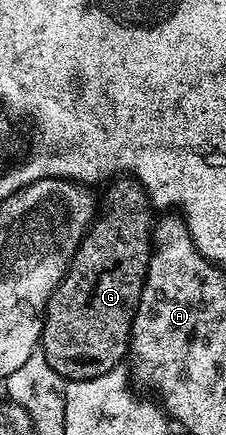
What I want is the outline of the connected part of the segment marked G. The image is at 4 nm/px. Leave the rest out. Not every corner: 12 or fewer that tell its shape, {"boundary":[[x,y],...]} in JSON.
{"boundary":[[115,179],[50,295],[67,382],[127,359],[156,216]]}

